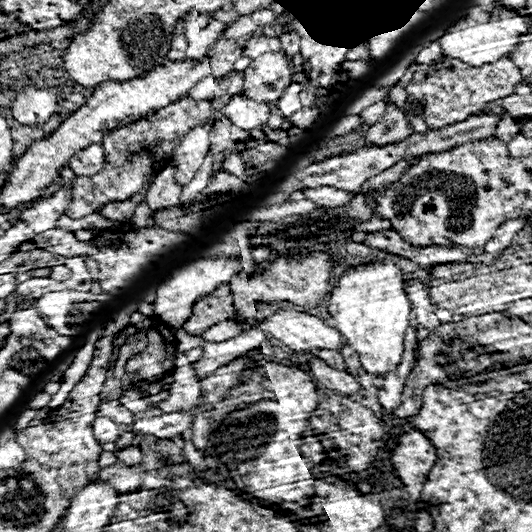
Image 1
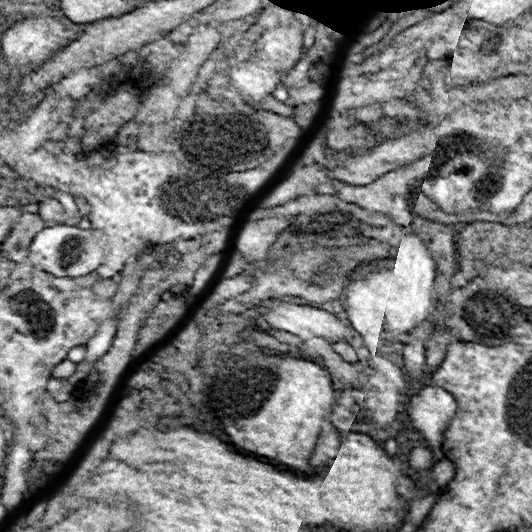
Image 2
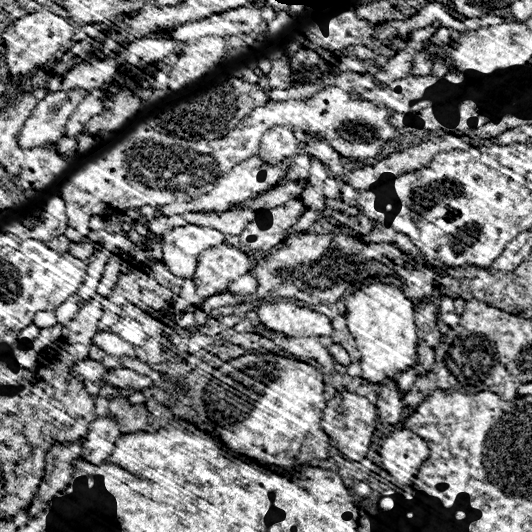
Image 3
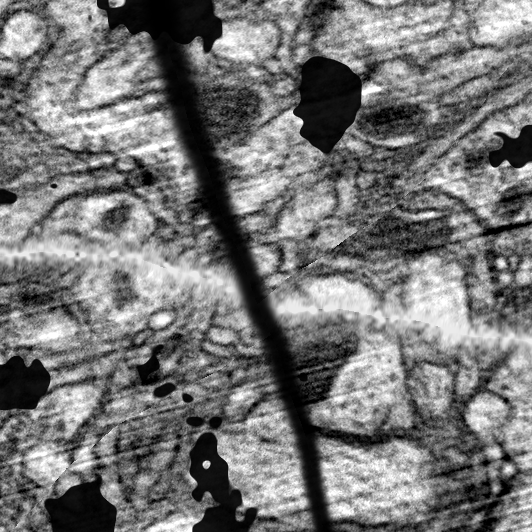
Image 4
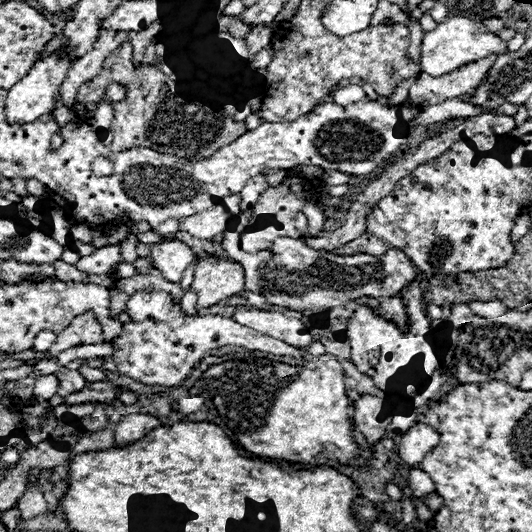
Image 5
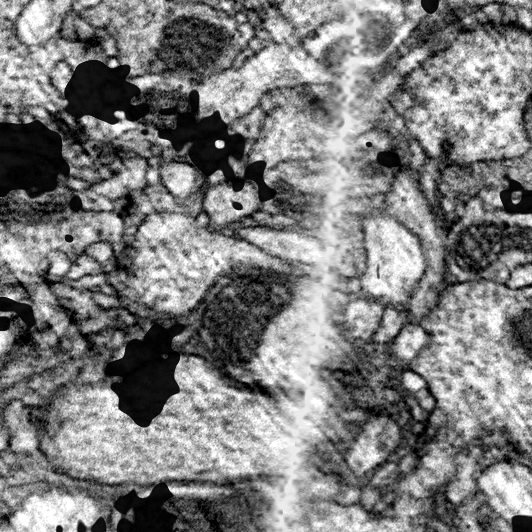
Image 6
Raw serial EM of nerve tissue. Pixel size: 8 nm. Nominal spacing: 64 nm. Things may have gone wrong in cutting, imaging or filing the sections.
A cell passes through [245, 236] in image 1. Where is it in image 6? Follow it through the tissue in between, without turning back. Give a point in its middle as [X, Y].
[296, 119]

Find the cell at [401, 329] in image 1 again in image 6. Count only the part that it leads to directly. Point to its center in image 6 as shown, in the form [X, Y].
[396, 266]

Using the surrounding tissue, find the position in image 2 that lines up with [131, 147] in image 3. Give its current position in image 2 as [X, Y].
[163, 182]

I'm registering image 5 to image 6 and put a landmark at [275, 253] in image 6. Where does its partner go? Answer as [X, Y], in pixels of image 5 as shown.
[261, 332]

